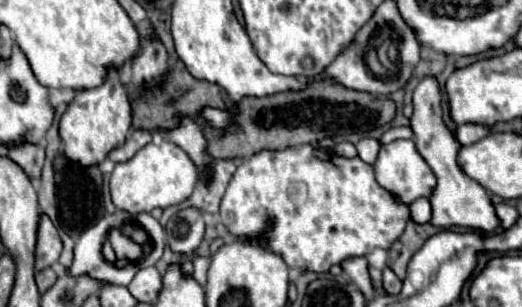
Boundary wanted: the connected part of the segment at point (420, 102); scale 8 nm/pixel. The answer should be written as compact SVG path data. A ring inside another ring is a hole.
M425 76L415 92L413 92L413 106L415 112L411 116L411 128L415 132L415 144L417 152L423 156L423 160L431 166L437 186L433 188L431 194L431 208L433 208L433 218L431 224L445 228L445 226L463 226L463 228L475 228L483 230L485 234L491 234L495 228L501 226L501 220L495 212L495 206L487 194L487 190L473 182L457 164L457 152L461 144L457 142L455 134L445 128L441 120L441 94L439 94L439 84L435 76Z

